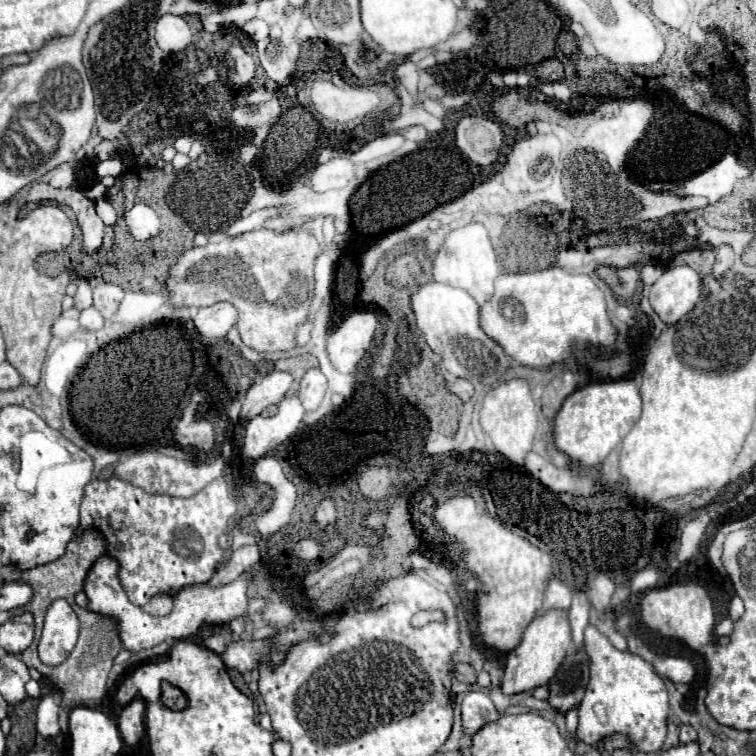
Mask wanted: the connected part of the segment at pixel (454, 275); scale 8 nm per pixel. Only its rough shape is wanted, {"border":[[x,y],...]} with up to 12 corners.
{"border":[[479,222],[449,230],[429,258],[437,282],[479,304],[501,264]]}

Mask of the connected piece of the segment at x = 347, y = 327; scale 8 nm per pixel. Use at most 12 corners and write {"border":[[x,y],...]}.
{"border":[[351,312],[327,338],[331,364],[353,372],[367,352],[377,316]]}

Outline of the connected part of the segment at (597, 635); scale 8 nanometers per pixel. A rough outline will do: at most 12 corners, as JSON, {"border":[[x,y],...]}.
{"border":[[585,628],[591,680],[577,734],[621,732],[657,752],[667,684],[649,662]]}

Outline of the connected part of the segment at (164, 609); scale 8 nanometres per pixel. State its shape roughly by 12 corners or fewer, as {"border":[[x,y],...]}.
{"border":[[155,594],[143,610],[165,616],[173,608],[169,594]]}

